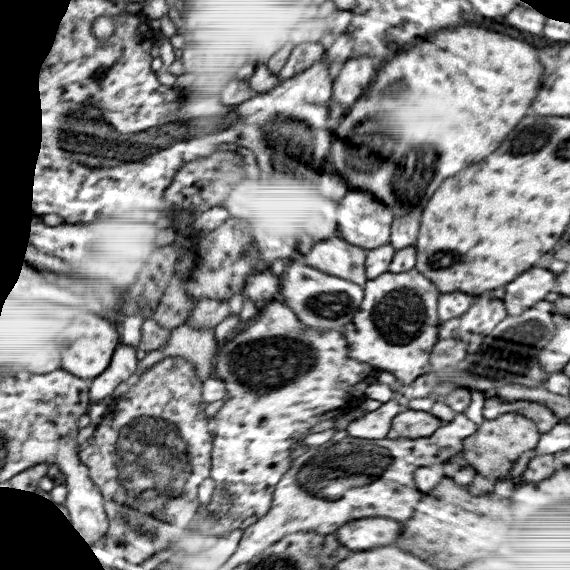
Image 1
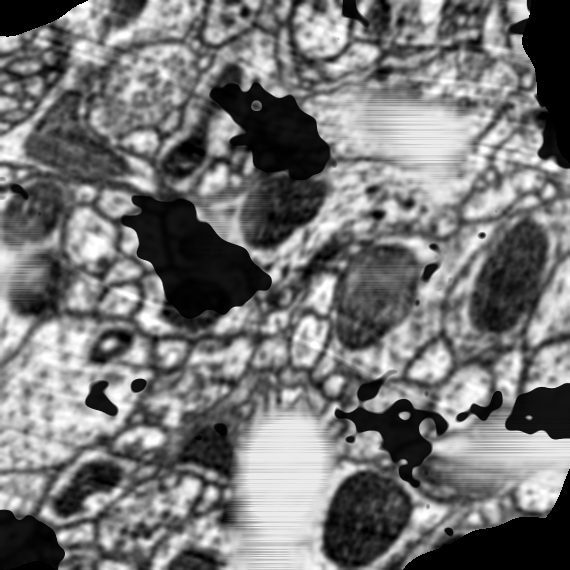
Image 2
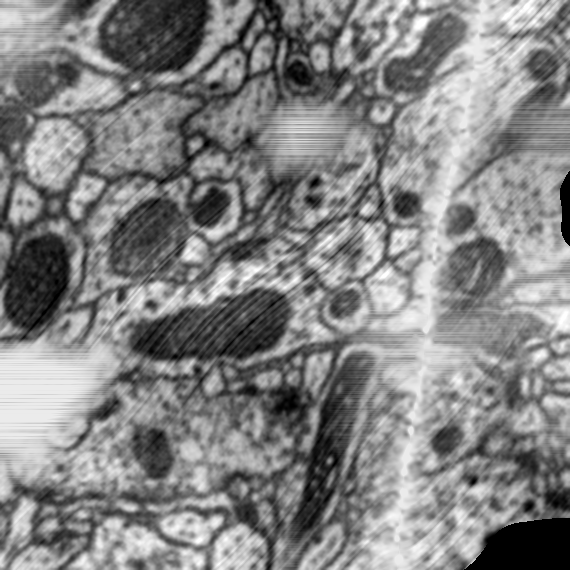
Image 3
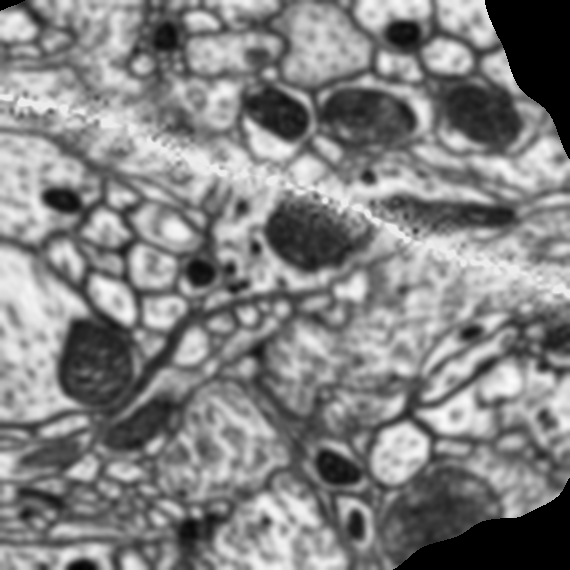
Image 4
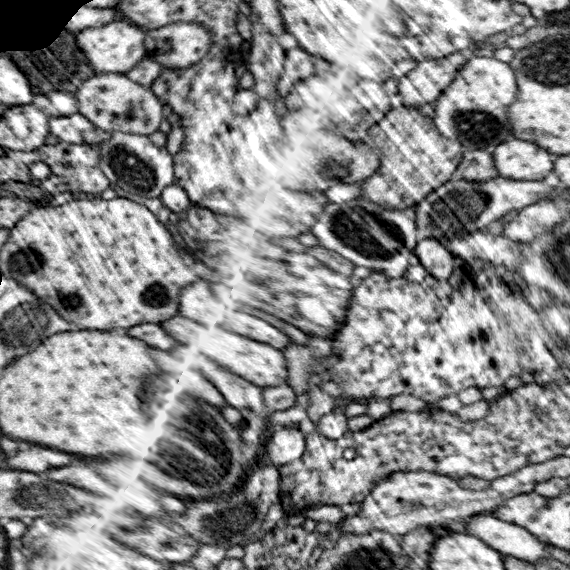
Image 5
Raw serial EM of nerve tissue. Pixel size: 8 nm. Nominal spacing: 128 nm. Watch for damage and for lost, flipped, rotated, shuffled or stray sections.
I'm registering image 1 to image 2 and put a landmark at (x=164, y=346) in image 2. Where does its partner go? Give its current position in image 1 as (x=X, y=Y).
(x=436, y=297)

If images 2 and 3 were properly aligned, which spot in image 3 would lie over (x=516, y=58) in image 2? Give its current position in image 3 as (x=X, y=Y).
(x=2, y=474)

